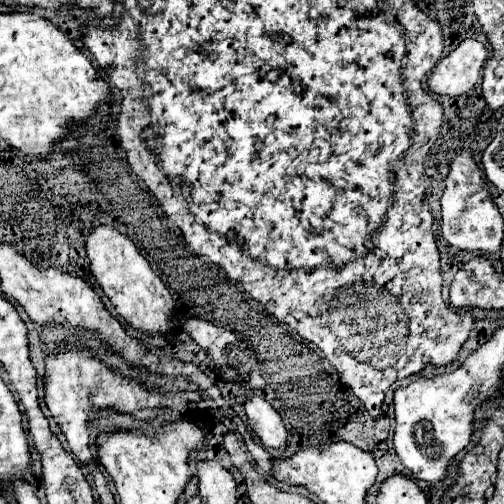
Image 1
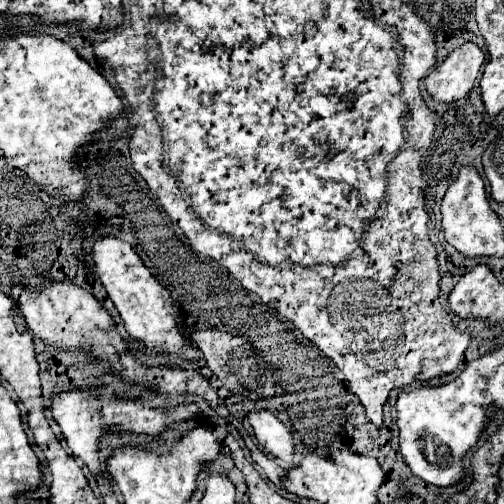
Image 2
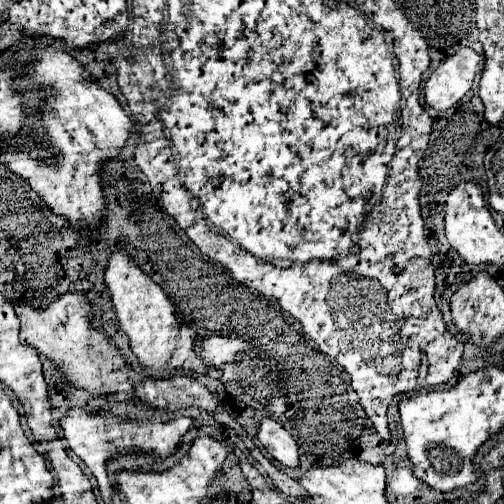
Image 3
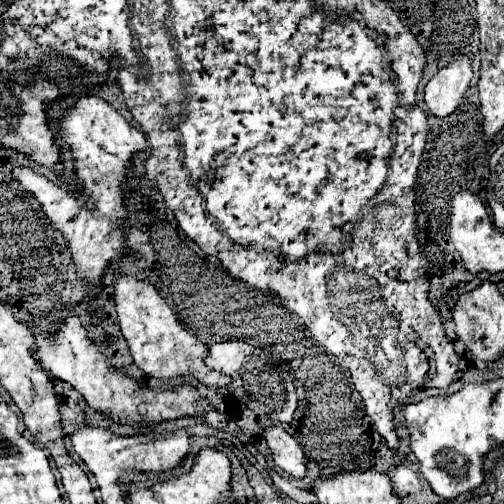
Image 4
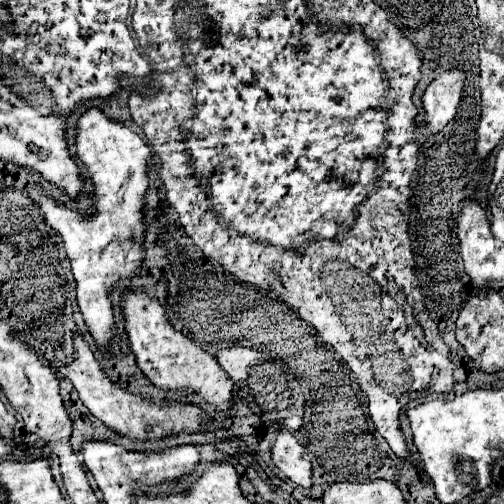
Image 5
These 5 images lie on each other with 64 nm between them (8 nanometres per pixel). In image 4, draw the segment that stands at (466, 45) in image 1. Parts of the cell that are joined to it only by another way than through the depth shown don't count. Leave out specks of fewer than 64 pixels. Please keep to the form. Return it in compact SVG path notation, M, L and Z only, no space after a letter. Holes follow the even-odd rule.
M460 56L450 62L446 68L438 70L424 90L424 102L434 116L448 116L456 110L462 96L470 88L472 82L472 58Z

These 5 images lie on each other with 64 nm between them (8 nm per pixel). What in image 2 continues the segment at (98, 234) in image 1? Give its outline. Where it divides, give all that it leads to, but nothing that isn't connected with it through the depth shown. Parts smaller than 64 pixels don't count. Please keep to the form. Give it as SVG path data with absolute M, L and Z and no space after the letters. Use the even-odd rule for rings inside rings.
M98 236L90 256L94 260L94 272L98 274L102 286L108 292L108 298L114 302L128 334L134 340L138 340L144 348L154 352L166 350L182 358L200 358L200 352L194 346L190 346L190 342L180 334L180 326L176 320L178 308L174 306L168 290L150 274L142 258L134 252L134 248L128 242L114 236Z

